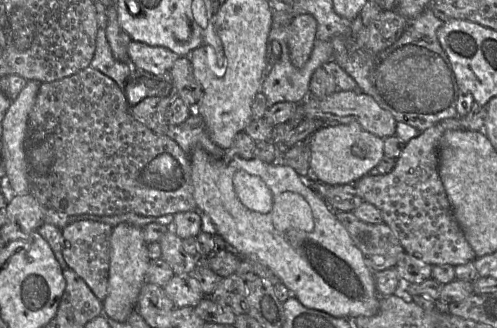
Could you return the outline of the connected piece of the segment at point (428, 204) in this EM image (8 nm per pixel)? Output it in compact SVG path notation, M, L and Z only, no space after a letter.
M459 116L435 124L406 143L391 172L367 175L353 183L363 201L379 209L404 251L430 265L456 266L477 258L453 215L439 175L440 139L445 131L459 129L463 129Z

